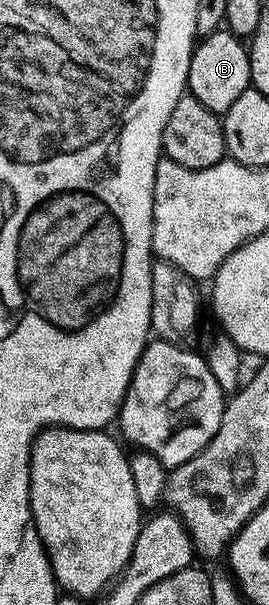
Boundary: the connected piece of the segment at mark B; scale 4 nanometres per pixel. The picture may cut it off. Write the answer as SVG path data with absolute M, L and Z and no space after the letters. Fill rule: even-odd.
M221 27L215 33L202 38L191 50L187 89L190 96L195 97L209 111L220 115L227 112L229 107L241 95L241 91L252 88L251 83L251 55L246 44L243 45L227 30Z

